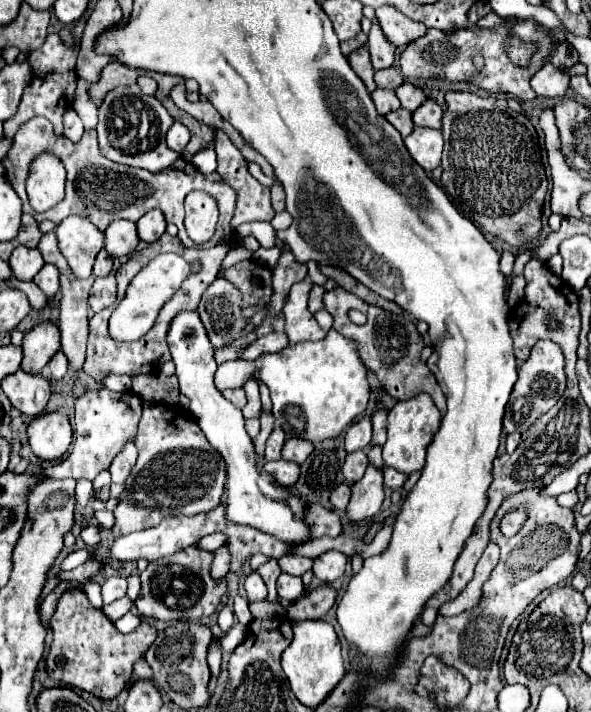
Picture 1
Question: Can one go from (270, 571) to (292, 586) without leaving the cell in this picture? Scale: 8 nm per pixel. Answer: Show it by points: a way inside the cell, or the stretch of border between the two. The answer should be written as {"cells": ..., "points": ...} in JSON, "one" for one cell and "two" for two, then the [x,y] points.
{"cells":"two","points":[[280,603],[276,591],[276,581],[282,573]]}

